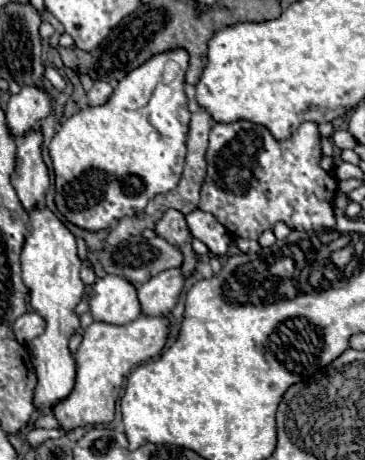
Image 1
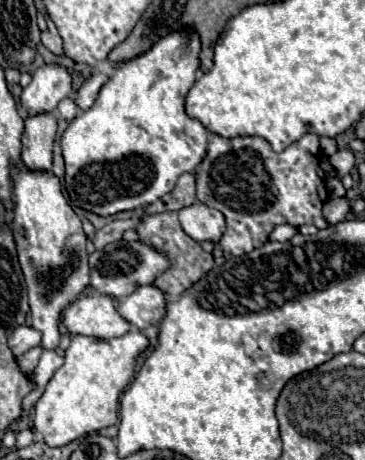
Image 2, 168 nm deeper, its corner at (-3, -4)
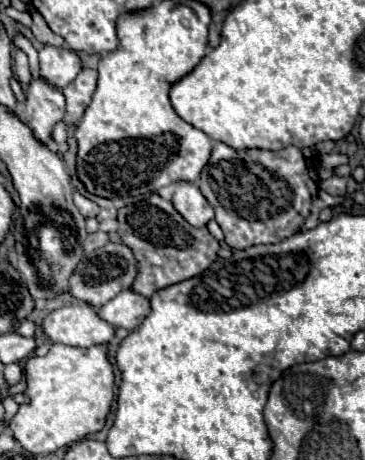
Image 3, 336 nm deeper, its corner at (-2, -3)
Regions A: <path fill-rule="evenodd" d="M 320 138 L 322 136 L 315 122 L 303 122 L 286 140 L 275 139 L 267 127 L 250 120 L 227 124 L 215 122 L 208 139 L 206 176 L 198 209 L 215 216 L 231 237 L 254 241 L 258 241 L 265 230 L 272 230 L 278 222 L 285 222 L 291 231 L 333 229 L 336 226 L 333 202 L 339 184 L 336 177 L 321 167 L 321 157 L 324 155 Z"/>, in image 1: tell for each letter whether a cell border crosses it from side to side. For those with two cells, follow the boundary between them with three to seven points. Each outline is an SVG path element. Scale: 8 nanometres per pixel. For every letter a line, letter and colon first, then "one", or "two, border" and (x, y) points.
A: one

